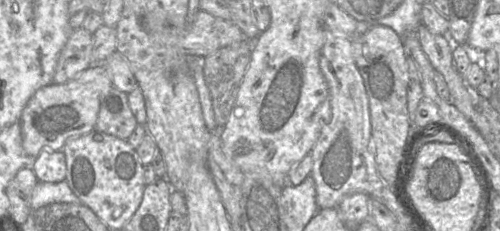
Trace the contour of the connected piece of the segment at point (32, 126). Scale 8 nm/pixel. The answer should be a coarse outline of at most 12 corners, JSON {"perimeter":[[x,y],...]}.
{"perimeter":[[105,65],[38,89],[21,115],[34,159],[95,130]]}

